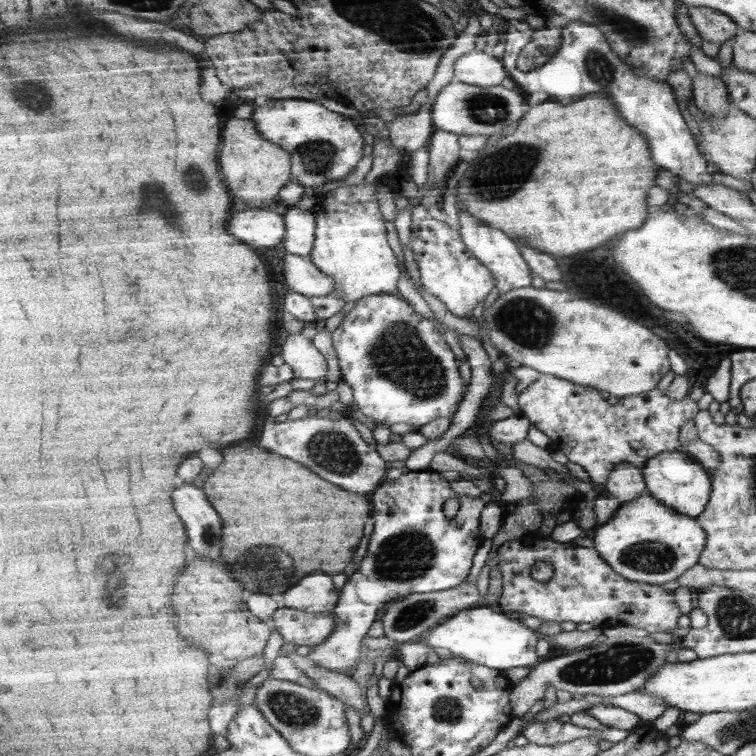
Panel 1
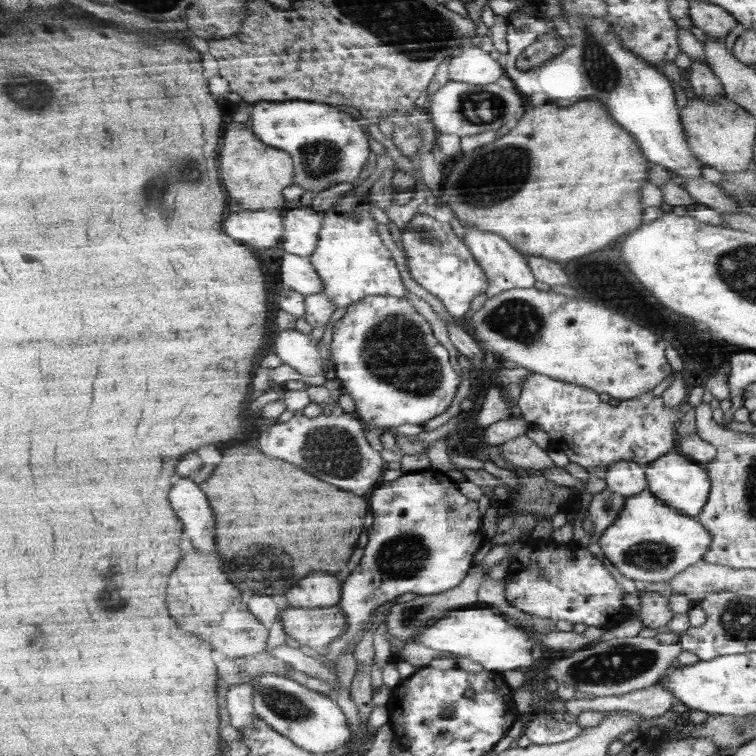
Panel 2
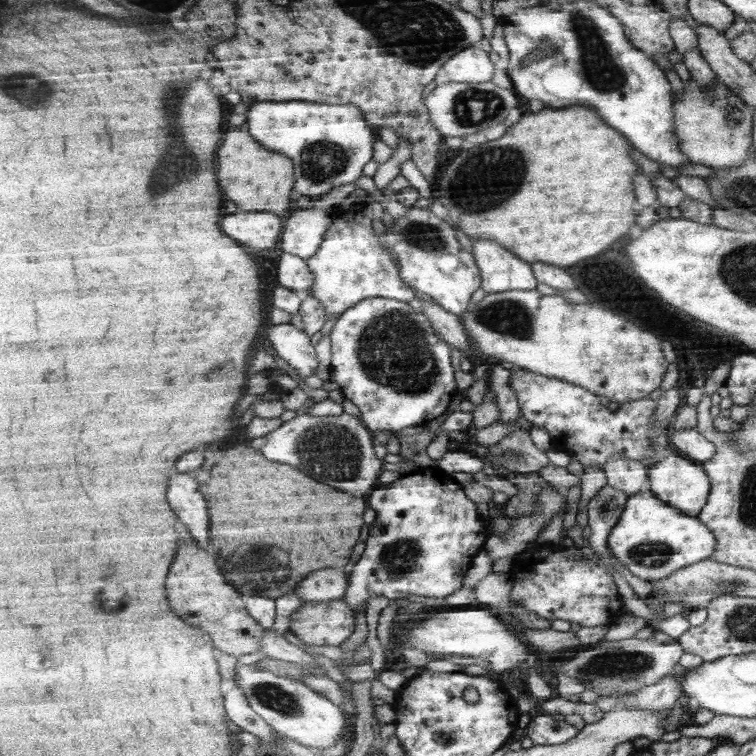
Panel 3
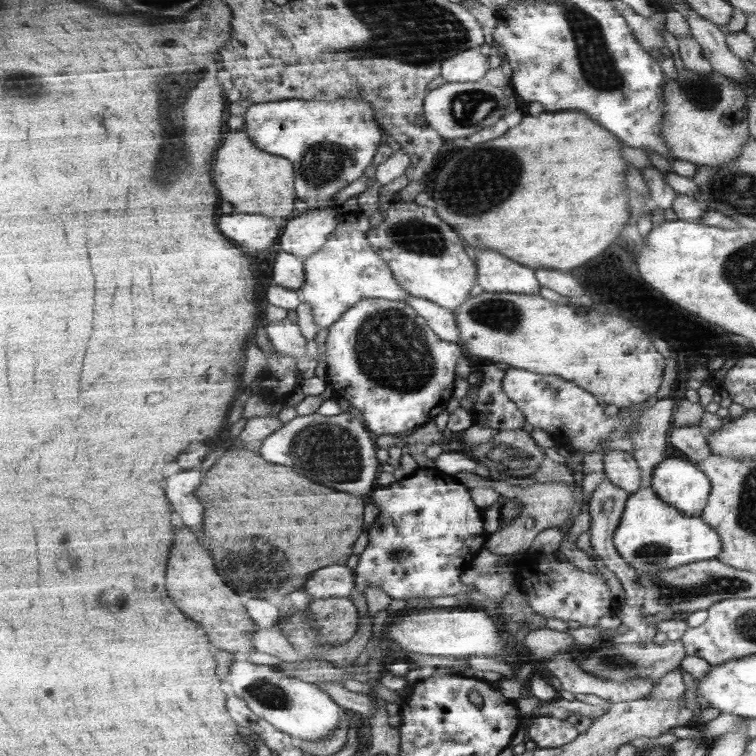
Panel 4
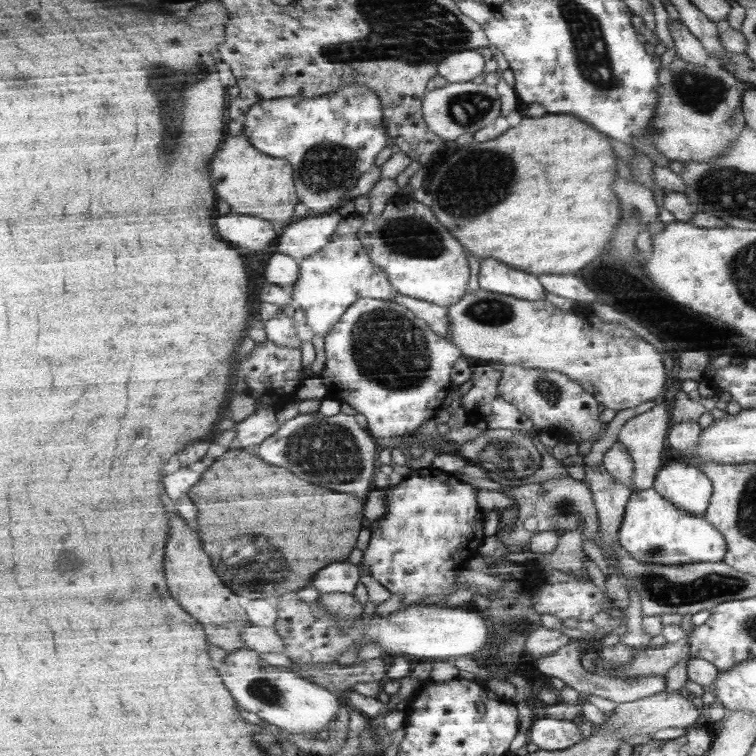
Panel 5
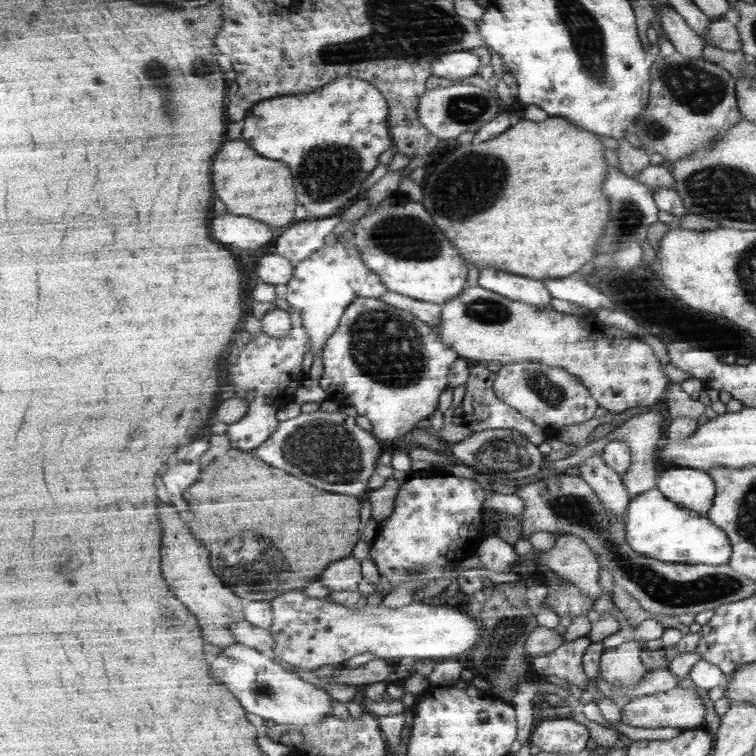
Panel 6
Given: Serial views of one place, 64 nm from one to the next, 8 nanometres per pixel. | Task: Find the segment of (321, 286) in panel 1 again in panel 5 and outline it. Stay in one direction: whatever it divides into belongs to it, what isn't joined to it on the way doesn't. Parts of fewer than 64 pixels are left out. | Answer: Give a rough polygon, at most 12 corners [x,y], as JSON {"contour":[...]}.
{"contour":[[272,252],[264,278],[290,289],[301,273],[300,261]]}

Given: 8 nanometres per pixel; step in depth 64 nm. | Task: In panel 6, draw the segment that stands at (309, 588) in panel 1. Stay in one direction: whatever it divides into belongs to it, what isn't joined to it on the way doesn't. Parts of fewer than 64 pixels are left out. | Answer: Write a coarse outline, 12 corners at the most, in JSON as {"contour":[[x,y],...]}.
{"contour":[[351,556],[318,578],[333,591],[357,590],[363,572]]}

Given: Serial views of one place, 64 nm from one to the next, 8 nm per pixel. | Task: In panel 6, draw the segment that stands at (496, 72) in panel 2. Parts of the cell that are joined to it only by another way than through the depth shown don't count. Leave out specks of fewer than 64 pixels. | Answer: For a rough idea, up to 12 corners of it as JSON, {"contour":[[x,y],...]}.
{"contour":[[471,51],[449,52],[433,61],[433,75],[463,80],[481,70]]}

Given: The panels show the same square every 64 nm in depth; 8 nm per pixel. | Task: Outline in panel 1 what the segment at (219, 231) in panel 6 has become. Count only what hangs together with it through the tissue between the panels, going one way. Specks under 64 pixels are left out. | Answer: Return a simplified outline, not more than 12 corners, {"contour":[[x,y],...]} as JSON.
{"contour":[[247,208],[229,220],[241,242],[282,246],[284,210]]}

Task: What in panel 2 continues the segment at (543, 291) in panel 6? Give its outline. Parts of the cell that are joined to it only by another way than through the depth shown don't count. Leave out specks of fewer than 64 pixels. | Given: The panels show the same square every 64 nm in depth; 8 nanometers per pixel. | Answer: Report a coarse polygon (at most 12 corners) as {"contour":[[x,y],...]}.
{"contour":[[467,226],[464,242],[489,276],[486,295],[533,288],[525,254]]}

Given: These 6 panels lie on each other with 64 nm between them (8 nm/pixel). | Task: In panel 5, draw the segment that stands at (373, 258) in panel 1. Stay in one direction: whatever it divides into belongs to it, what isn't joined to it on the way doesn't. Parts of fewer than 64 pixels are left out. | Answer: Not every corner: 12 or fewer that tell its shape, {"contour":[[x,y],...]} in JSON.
{"contour":[[345,216],[290,288],[317,336],[361,297],[401,293]]}

